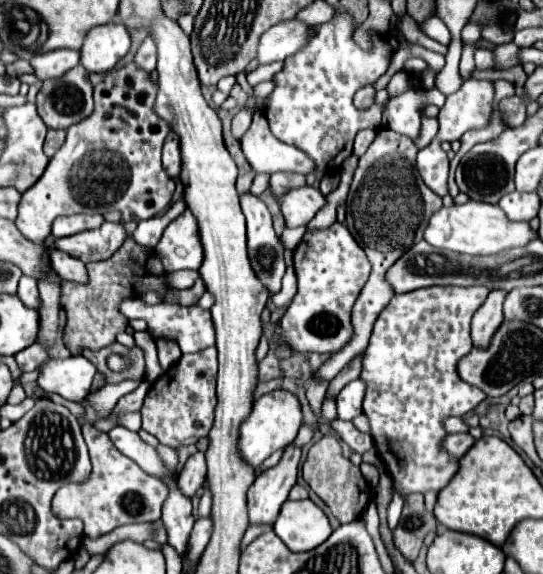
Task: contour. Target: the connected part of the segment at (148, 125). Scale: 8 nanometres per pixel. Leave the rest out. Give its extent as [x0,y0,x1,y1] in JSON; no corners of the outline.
[16,62,176,248]

